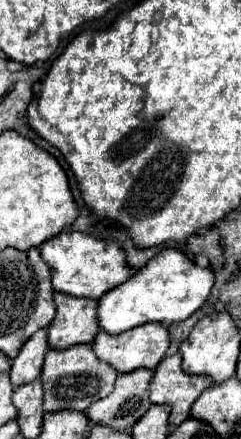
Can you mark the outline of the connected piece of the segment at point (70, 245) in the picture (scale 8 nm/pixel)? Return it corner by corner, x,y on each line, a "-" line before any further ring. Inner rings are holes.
62,231
56,239
48,239
48,243
44,243
40,253
50,265
54,291
62,291
74,297
100,299
104,293
128,281
132,275
132,269
126,263
126,253
116,239
94,237
80,231

